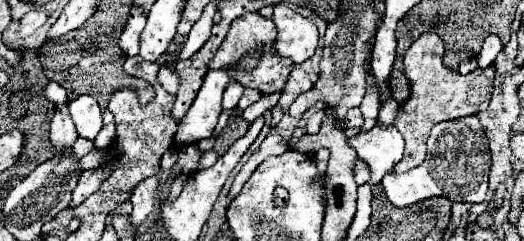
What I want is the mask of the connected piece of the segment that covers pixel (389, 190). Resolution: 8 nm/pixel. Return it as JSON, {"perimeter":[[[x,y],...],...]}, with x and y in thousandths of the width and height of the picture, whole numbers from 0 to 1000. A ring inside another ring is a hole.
{"perimeter":[[[906,477],[861,494],[834,510],[823,535],[819,585],[815,585],[815,660],[765,726],[742,718],[727,743],[727,768],[735,784],[739,826],[754,859],[777,859],[803,826],[845,809],[857,834],[891,834],[891,842],[918,842],[929,801],[929,726],[933,726],[933,593],[926,585],[926,552],[918,535],[918,510]]]}

